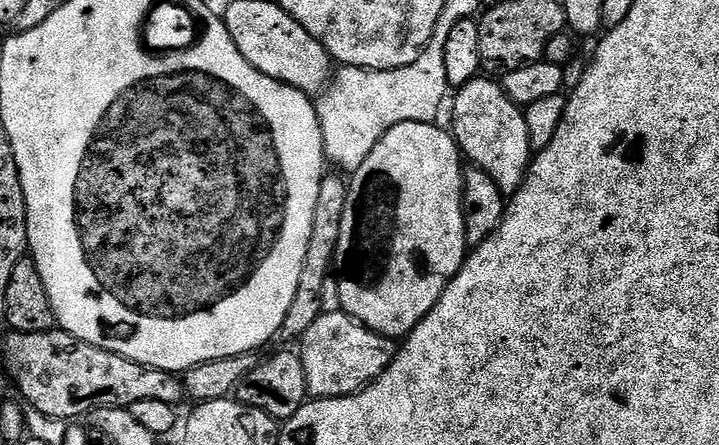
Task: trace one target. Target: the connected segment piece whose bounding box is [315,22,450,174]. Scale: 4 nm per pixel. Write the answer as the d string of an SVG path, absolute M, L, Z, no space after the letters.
M441 22L434 26L434 34L417 60L410 66L394 70L372 72L368 68L340 66L328 82L326 91L315 101L318 122L324 139L324 154L345 173L351 174L370 158L370 150L394 126L406 122L436 124L440 107L450 96L445 67L446 38L450 27Z

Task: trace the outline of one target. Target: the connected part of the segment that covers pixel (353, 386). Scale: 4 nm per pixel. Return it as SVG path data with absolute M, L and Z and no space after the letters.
M343 310L324 313L298 341L298 355L302 370L306 372L309 397L329 400L360 391L365 384L378 379L386 366L390 366L397 347L395 339L365 328Z

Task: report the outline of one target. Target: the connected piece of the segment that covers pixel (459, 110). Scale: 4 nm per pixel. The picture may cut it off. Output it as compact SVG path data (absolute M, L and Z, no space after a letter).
M475 78L458 88L452 104L450 131L460 145L463 159L473 168L480 168L511 198L524 185L528 165L534 155L530 134L526 134L526 118L521 105L515 104L504 92L503 83L492 78Z

